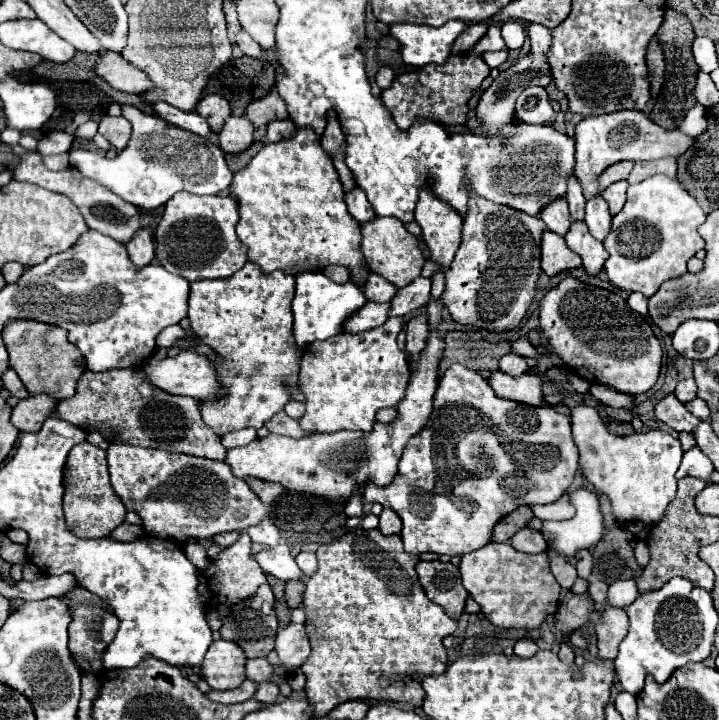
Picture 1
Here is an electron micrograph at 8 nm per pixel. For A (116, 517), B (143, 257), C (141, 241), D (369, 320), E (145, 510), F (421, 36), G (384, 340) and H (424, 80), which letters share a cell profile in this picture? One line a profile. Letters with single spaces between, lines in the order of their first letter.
A
B C
D
E
F
G
H

